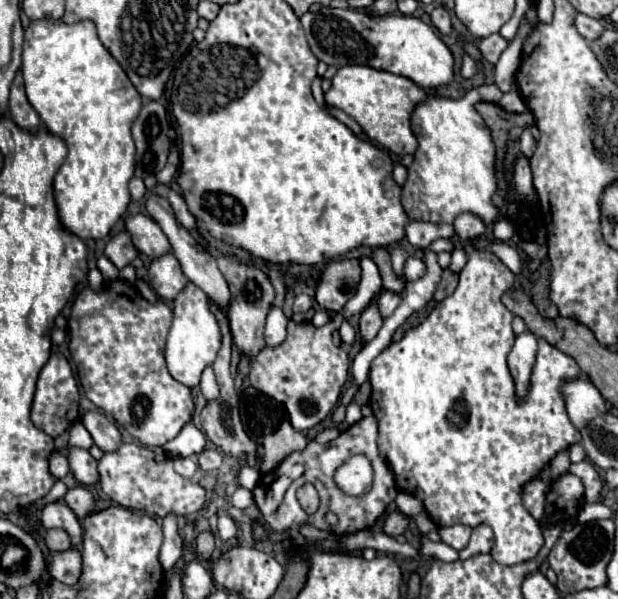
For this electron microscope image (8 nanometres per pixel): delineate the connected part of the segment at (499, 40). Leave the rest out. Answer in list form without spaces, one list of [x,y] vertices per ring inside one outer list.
[[[499,34],[487,36],[487,38],[483,38],[483,40],[479,42],[479,50],[481,50],[483,58],[485,58],[487,62],[491,62],[491,64],[495,64],[495,62],[499,60],[499,56],[501,56],[501,52],[503,52],[505,48],[507,48],[507,40],[505,40],[503,36],[499,36]]]

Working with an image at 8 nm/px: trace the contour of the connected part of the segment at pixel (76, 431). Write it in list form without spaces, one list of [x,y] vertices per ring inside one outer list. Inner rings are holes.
[[[75,422],[69,430],[69,444],[67,446],[79,446],[79,448],[85,448],[89,450],[93,446],[93,440],[89,436],[89,432],[85,430],[85,426],[81,422]]]

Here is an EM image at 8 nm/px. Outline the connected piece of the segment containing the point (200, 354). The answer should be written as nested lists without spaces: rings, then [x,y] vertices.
[[[189,282],[177,296],[175,296],[175,306],[173,306],[173,324],[169,330],[167,338],[167,348],[165,348],[165,360],[171,376],[189,386],[195,388],[199,386],[199,378],[205,366],[215,362],[217,350],[221,346],[221,332],[215,314],[209,310],[209,298],[203,290],[199,290],[193,282]]]

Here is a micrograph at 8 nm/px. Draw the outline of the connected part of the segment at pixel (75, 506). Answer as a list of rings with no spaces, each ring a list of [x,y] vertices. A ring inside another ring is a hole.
[[[81,486],[67,490],[67,494],[63,496],[63,500],[65,500],[65,504],[67,504],[79,518],[87,516],[87,514],[93,510],[93,496],[91,496],[91,492],[87,492],[87,490],[81,488]]]

